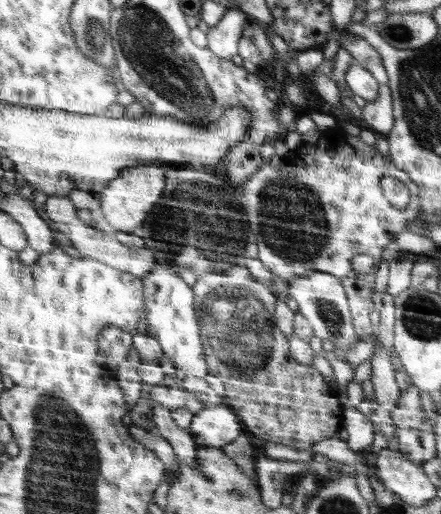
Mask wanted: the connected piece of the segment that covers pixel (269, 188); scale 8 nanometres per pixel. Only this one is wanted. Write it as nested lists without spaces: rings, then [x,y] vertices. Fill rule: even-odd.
[[[335,125],[334,127],[322,130],[321,140],[316,144],[296,147],[293,153],[286,156],[283,160],[279,160],[276,165],[273,161],[264,160],[262,164],[258,165],[257,171],[254,171],[253,174],[244,181],[243,195],[244,202],[241,203],[241,205],[242,209],[246,213],[246,217],[248,218],[250,230],[252,230],[252,232],[260,232],[260,234],[254,234],[256,246],[258,246],[258,259],[266,264],[272,274],[279,276],[282,280],[286,280],[286,282],[290,282],[296,277],[301,277],[303,274],[310,274],[311,272],[324,272],[339,278],[345,287],[346,293],[350,297],[350,311],[353,316],[353,325],[356,327],[357,338],[359,341],[366,341],[366,339],[370,338],[370,336],[372,336],[372,332],[374,332],[374,326],[370,324],[368,314],[372,312],[372,290],[374,290],[374,282],[356,282],[356,273],[352,268],[352,259],[359,254],[370,255],[374,258],[374,272],[376,272],[380,263],[383,262],[382,252],[385,252],[384,246],[389,246],[395,240],[394,236],[396,236],[398,232],[404,231],[404,224],[406,224],[408,220],[414,220],[424,216],[421,210],[422,199],[420,198],[419,186],[413,181],[410,174],[396,166],[396,163],[390,159],[389,155],[383,157],[375,145],[368,145],[362,141],[360,137],[354,137],[342,130],[339,125]],[[386,175],[397,178],[404,182],[408,187],[410,201],[404,210],[399,210],[391,205],[388,199],[386,199],[382,194],[380,178]]]

